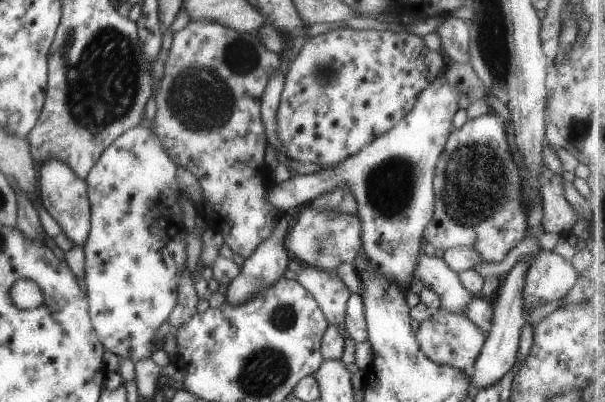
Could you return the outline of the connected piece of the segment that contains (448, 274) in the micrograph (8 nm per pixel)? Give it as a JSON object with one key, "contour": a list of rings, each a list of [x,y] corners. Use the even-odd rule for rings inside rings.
{"contour":[[[421,251],[414,275],[424,283],[426,288],[437,293],[441,300],[441,307],[448,310],[464,313],[466,303],[473,297],[461,283],[458,273],[445,263],[444,258],[429,256]]]}

